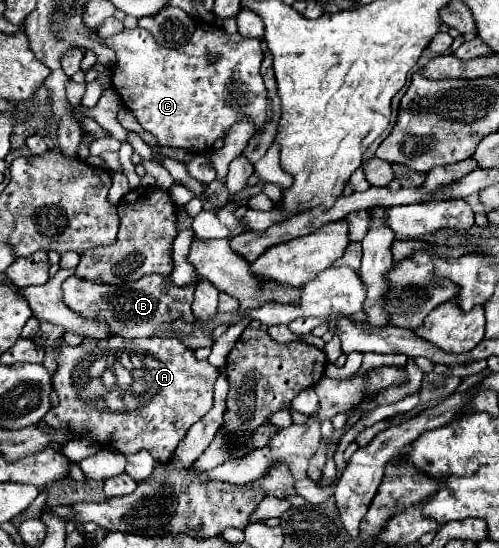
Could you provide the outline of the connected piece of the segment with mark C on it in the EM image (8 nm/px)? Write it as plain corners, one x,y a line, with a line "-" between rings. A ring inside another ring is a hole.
192,16
192,20
196,26
194,36
178,50
156,44
144,28
124,30
110,38
106,46
114,48
118,56
112,82
140,126
150,132
160,146
202,154
204,150
212,150
218,138
226,138
230,128
242,118
250,118
256,134
260,134
268,122
268,102
266,86
260,76
262,40
224,34
220,28
196,16
-
206,52
214,52
220,60
210,64

